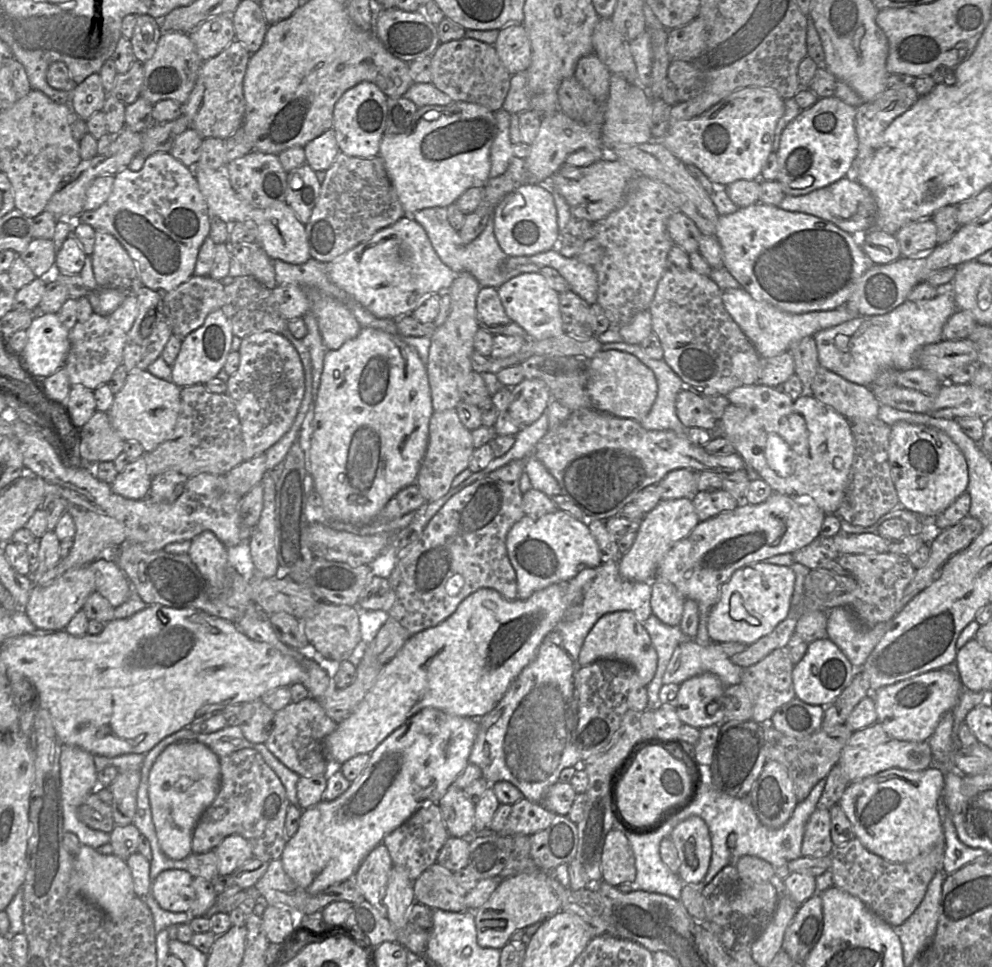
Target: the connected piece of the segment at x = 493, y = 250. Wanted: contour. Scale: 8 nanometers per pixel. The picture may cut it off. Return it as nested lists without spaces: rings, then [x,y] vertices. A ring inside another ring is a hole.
[[[431,207],[421,209],[410,215],[426,231],[428,238],[441,259],[455,274],[460,272],[469,272],[478,281],[481,287],[499,288],[511,278],[528,272],[539,272],[541,268],[535,264],[519,265],[515,269],[504,269],[503,262],[507,257],[499,246],[494,234],[493,216],[491,216],[478,237],[470,243],[461,242],[459,232],[457,232],[449,223],[447,218],[447,208]]]

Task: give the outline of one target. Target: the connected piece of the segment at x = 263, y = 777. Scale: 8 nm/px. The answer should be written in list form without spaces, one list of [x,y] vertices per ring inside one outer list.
[[[244,748],[219,758],[220,789],[193,831],[192,852],[215,850],[224,838],[238,834],[249,841],[254,857],[264,861],[281,858],[288,841],[285,820],[290,806],[281,780],[254,749]]]

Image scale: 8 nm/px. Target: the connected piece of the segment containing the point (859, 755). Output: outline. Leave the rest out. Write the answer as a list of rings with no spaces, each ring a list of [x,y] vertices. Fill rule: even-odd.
[[[876,722],[863,729],[853,731],[842,749],[838,763],[850,783],[862,780],[890,768],[921,771],[932,764],[932,750],[927,741],[914,742],[897,740],[889,736]]]

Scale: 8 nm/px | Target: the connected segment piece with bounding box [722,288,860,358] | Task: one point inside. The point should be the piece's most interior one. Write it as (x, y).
(772, 331)

